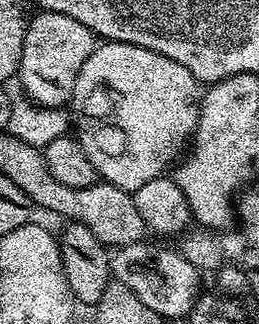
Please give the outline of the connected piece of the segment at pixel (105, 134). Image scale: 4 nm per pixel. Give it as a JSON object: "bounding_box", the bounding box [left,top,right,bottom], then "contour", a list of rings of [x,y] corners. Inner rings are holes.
{"bounding_box":[70,41,202,195],"contour":[[[104,41],[97,44],[90,55],[90,59],[86,59],[86,63],[82,63],[82,71],[78,71],[78,79],[74,83],[74,91],[70,102],[70,109],[74,114],[74,136],[80,142],[80,150],[88,157],[89,163],[95,167],[97,178],[101,182],[119,189],[125,189],[127,193],[135,195],[138,187],[150,183],[150,179],[161,176],[167,170],[164,168],[168,164],[171,166],[185,152],[186,146],[192,140],[192,134],[196,132],[201,96],[202,89],[196,77],[190,75],[190,71],[186,71],[186,67],[182,67],[182,63],[174,63],[174,59],[166,59],[166,55],[158,55],[158,51],[150,51],[146,47],[138,47],[134,43]]]}

